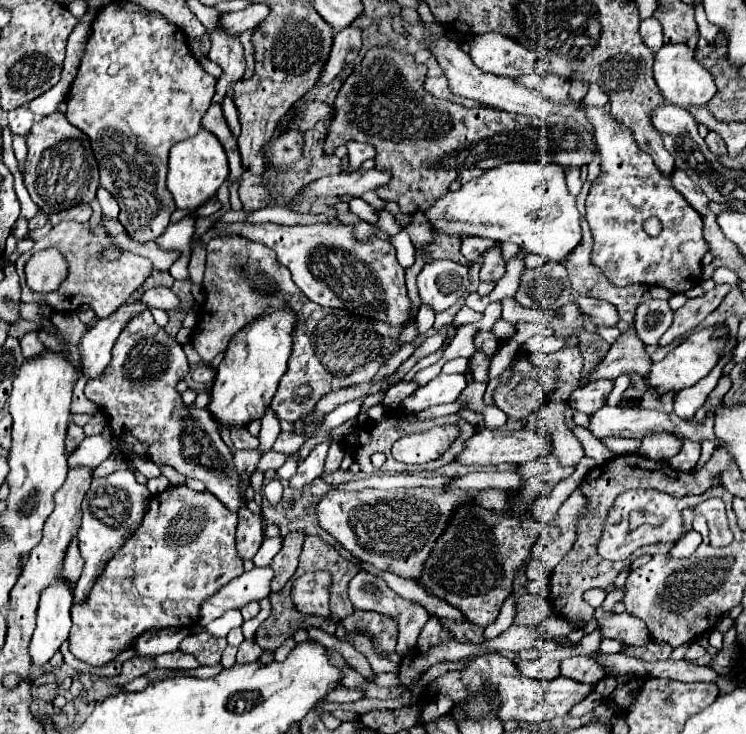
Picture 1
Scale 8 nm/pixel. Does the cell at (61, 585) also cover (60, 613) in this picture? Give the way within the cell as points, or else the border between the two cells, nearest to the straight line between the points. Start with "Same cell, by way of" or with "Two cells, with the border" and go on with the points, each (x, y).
Same cell, by way of (62, 599)

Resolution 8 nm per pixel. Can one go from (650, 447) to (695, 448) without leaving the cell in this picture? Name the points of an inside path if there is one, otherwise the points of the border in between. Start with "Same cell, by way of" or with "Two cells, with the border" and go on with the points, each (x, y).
Two cells, with the border (667, 461), (674, 457), (681, 450), (683, 444), (681, 443), (681, 440), (678, 439)

